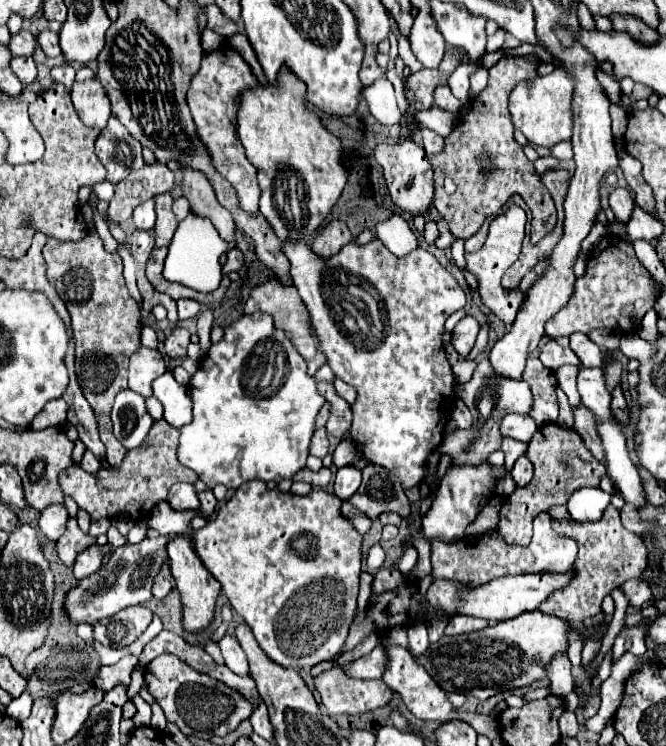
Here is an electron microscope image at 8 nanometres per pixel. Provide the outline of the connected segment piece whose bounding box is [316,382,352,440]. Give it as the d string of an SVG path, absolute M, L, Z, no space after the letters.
M318 382L316 384L318 392L326 398L326 402L330 404L330 418L328 418L328 424L326 424L326 430L340 438L344 436L344 432L352 426L352 410L350 406L346 404L344 398L340 398L332 386L332 382Z

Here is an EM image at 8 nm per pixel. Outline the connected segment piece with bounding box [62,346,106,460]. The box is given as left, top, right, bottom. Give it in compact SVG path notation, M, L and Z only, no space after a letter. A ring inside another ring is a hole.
M68 346L68 354L66 354L66 366L70 372L70 384L64 390L62 398L68 404L68 422L78 430L78 438L86 444L86 448L98 458L104 460L106 458L106 448L102 444L102 440L98 438L98 426L94 420L94 412L90 408L90 404L86 402L86 398L82 396L82 390L76 382L76 374L74 374L74 358Z

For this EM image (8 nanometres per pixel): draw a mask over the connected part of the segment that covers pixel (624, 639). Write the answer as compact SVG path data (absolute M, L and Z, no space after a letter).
M623 628L614 642L612 648L612 662L620 660L624 652L634 652L634 654L644 654L647 651L644 628Z

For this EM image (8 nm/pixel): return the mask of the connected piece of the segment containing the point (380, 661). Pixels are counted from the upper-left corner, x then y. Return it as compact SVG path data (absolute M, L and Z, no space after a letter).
M382 646L374 648L374 652L370 652L368 656L362 656L354 662L344 664L344 672L350 678L360 678L360 680L378 680L384 674L384 650Z

